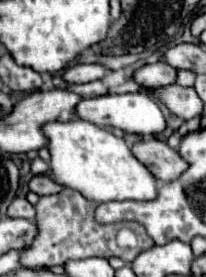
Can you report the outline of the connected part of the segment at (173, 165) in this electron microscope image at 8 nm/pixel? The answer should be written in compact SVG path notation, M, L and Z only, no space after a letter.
M142 139L132 145L132 155L158 179L158 181L174 181L188 169L188 163L170 149L164 141L158 139Z

